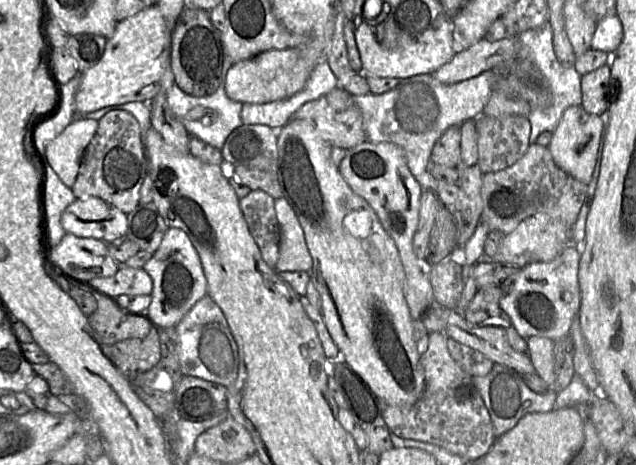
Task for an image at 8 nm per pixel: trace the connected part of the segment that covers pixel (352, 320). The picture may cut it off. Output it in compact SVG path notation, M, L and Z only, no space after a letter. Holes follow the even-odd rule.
M291 119L285 126L277 131L277 177L283 197L294 210L303 229L309 252L312 256L310 279L313 281L321 297L321 313L331 338L339 350L344 354L346 362L366 381L376 396L387 405L411 405L417 402L425 389L425 373L422 367L419 353L413 340L413 318L406 301L405 275L394 240L382 227L378 217L368 203L350 188L342 177L339 168L334 164L331 151L333 146L321 133L309 122L299 119ZM342 199L346 200L346 208L340 205Z

